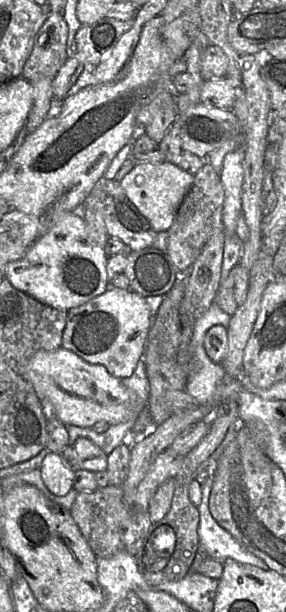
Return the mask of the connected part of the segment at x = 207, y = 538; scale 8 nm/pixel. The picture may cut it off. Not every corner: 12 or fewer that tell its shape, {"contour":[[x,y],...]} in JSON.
{"contour":[[201,472],[200,549],[224,562],[233,559],[264,570],[210,512],[214,474]]}

